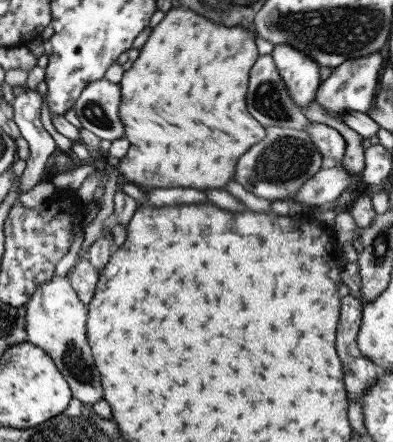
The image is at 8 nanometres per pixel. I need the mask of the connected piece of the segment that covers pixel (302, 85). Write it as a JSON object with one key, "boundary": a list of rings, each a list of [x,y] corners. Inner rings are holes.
{"boundary":[[[289,44],[275,45],[271,55],[289,90],[289,97],[305,112],[321,84],[319,65]]]}

